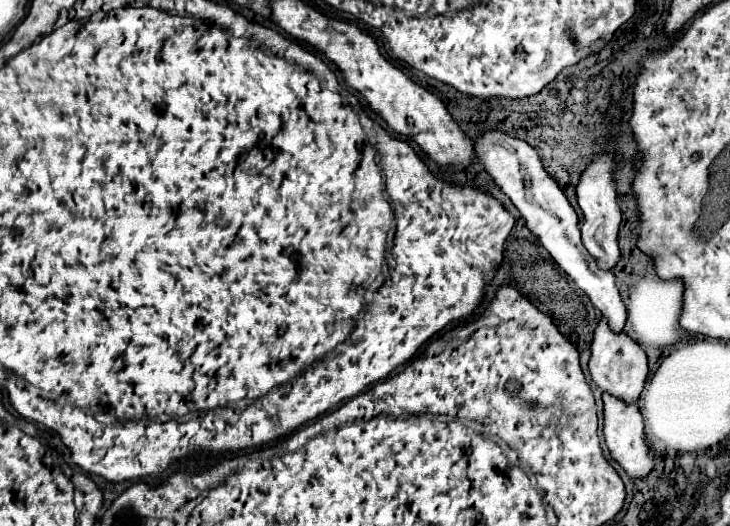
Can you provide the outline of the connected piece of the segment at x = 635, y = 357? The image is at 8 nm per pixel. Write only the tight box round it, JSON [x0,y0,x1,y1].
[589,319,647,403]

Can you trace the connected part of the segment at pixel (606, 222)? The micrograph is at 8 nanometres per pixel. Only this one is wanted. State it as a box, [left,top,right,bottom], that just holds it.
[577,153,621,269]

